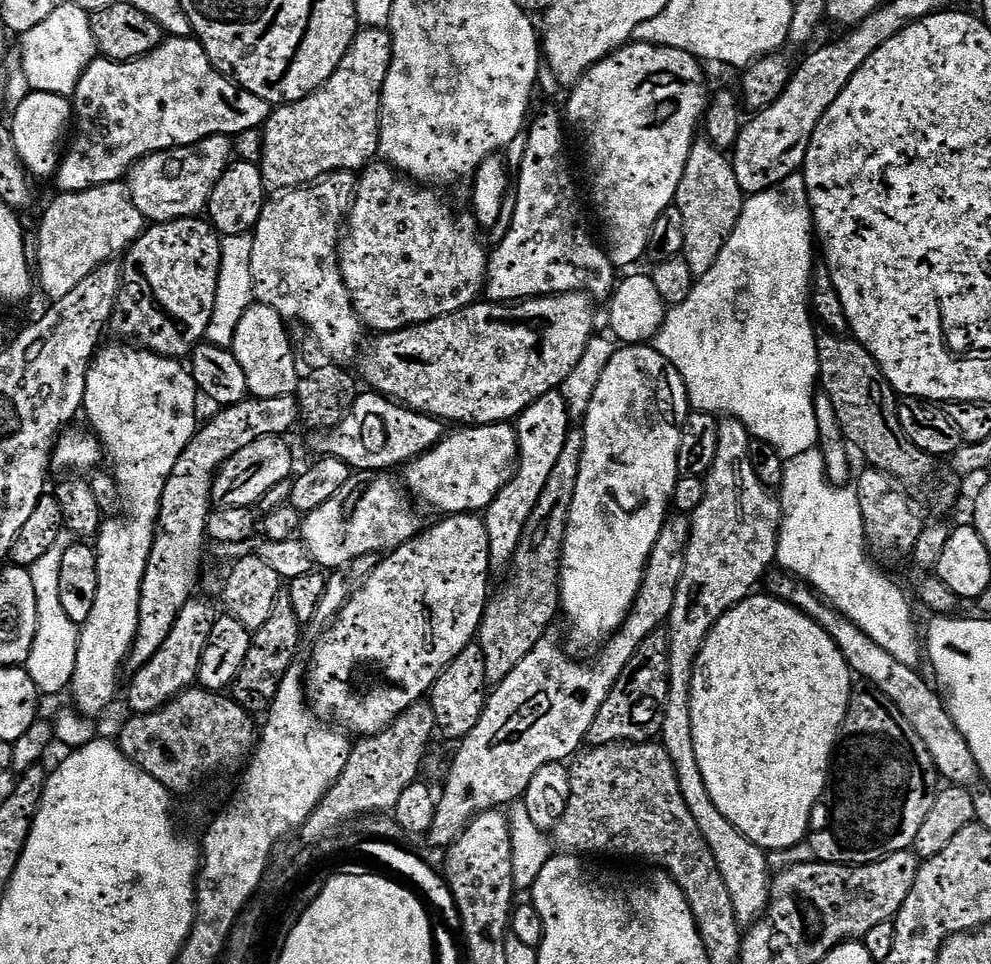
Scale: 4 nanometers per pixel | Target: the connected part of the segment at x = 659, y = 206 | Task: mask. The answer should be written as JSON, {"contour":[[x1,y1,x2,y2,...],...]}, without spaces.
{"contour":[[629,42,622,48,616,49,604,60,599,60,594,67,588,69,579,80,576,81,572,92,568,96,568,112,566,108,566,124,574,135,580,139,580,144,584,147,584,168,588,171,588,184,592,187,592,200,596,203,596,208,608,219,608,244,606,251,612,259,612,266,617,270,628,268,631,264,636,264,640,259,645,259,650,242,650,230,654,226,654,218,662,214,662,210,673,207,678,194,678,182,682,182,682,174,686,170,686,158,690,158,692,144,698,138,698,129,704,119,704,110,708,106,710,99,710,88,704,85,704,72,701,61,691,56,688,52,683,52,677,48,663,48,660,44,641,44,639,42]]}

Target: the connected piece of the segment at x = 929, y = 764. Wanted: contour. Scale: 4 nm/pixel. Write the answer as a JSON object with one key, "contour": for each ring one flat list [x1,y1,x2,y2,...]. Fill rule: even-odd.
{"contour":[[857,679,852,685,842,735,836,741,832,757,826,789,828,821,810,836,812,852,816,855,813,857,822,864,873,864,890,854,909,851,914,838,918,838,922,821,930,814,930,806,934,806,937,791,938,773,926,742,918,738,914,726,908,724,889,696,869,680]]}

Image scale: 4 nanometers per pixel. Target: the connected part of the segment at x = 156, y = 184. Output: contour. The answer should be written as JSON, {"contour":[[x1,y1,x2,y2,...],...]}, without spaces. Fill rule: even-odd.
{"contour":[[207,136,194,146,168,148,164,152,154,152,154,158,148,156,148,162,142,162,142,168,148,168,148,190,142,202,134,202,145,221,165,224,191,217,199,213,196,212,199,208,200,211,207,209,210,194,214,194,214,186,218,186,218,178,222,178,233,159,232,144,227,136]]}

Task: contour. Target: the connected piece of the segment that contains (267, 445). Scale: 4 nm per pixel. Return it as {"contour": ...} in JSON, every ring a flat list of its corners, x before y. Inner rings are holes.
{"contour":[[279,436,262,437,230,457,217,472,212,486,211,503,216,508,246,508,263,501,274,486,293,475,292,452],[292,472,292,473,291,473],[289,475,289,476,288,476]]}

